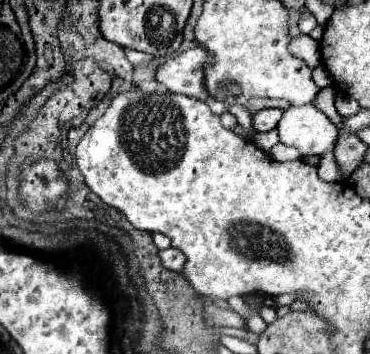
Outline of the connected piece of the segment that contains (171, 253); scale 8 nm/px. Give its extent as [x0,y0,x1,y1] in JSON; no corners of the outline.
[159,248,185,272]

